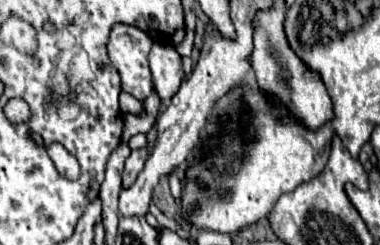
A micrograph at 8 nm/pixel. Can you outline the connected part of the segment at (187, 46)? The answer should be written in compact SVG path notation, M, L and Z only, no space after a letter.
M187 29L185 38L178 46L176 46L176 50L181 56L188 57L191 55L194 46L194 37L194 31Z

